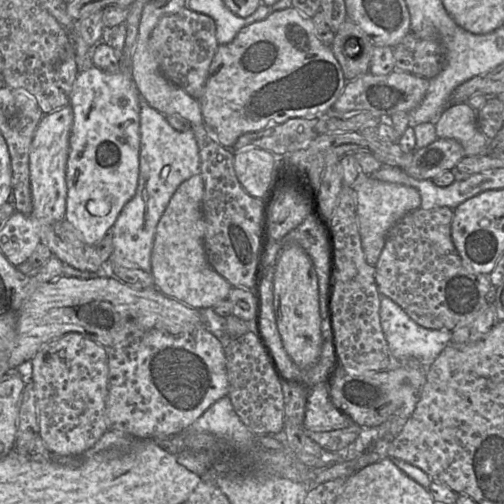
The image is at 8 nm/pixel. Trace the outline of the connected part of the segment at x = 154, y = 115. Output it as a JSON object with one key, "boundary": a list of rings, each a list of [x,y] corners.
{"boundary":[[[140,95],[138,184],[134,196],[124,205],[111,228],[113,252],[108,261],[151,272],[151,252],[157,224],[178,186],[200,173],[199,148],[193,131],[180,132],[172,128],[166,117]]]}

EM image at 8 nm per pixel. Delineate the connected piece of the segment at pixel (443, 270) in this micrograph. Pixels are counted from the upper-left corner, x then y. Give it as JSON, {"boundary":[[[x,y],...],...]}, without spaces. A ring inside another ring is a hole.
{"boundary":[[[447,206],[418,208],[408,212],[389,231],[374,266],[380,295],[390,298],[424,328],[453,331],[465,322],[472,321],[486,307],[496,287],[489,282],[489,274],[476,274],[463,264],[451,238],[453,214],[454,209]]]}

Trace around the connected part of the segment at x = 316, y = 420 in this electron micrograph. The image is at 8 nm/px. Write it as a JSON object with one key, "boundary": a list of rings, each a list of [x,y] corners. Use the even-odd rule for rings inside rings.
{"boundary":[[[321,382],[308,391],[303,427],[313,432],[327,432],[348,427],[350,418],[334,406],[329,382]]]}

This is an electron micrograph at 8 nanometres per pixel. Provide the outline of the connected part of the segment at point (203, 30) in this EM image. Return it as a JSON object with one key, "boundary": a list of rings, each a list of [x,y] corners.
{"boundary":[[[187,7],[163,16],[153,29],[149,40],[150,51],[162,73],[197,100],[203,93],[218,46],[214,20]]]}

